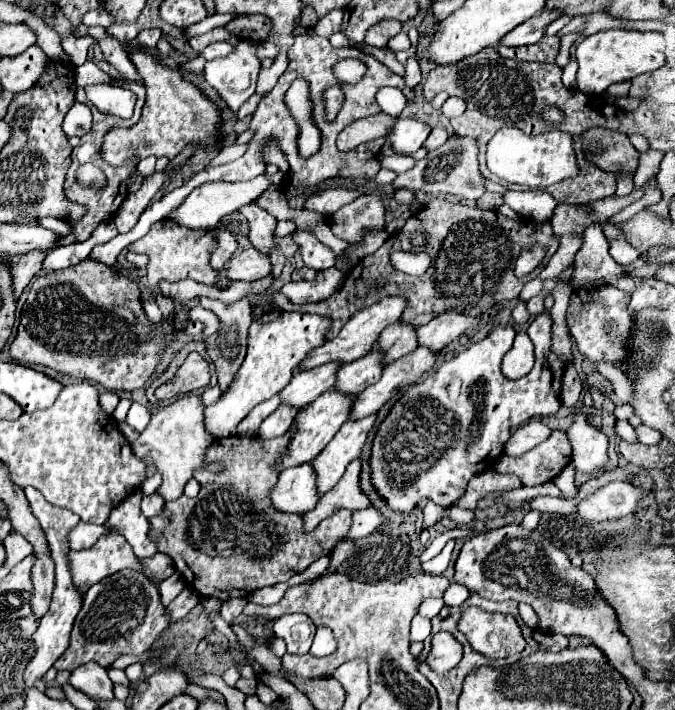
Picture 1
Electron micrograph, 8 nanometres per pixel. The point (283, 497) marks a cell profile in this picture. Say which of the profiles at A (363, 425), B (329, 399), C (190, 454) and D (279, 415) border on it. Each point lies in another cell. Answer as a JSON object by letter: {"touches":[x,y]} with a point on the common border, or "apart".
{"A":{"touches":[316,478]},"B":{"touches":[295,465]},"C":"apart","D":"apart"}

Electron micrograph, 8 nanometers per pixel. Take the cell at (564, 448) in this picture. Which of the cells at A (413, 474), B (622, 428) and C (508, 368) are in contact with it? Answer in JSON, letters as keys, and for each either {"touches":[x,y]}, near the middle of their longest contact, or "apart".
{"A":{"touches":[497,460]},"B":"apart","C":"apart"}

